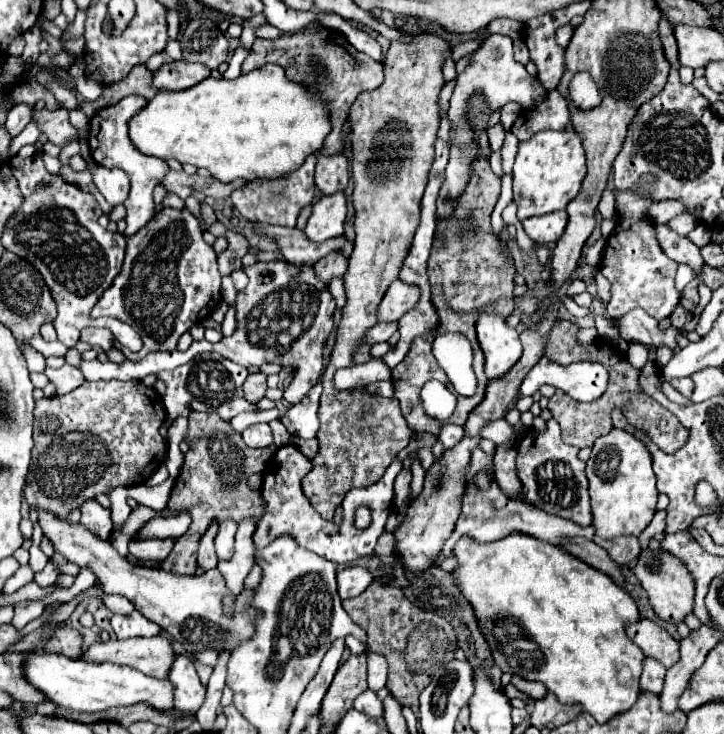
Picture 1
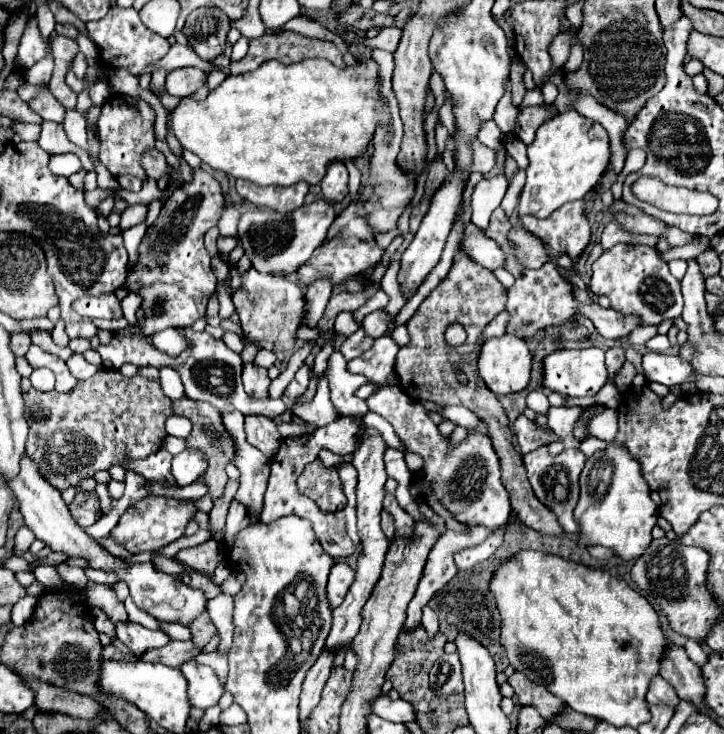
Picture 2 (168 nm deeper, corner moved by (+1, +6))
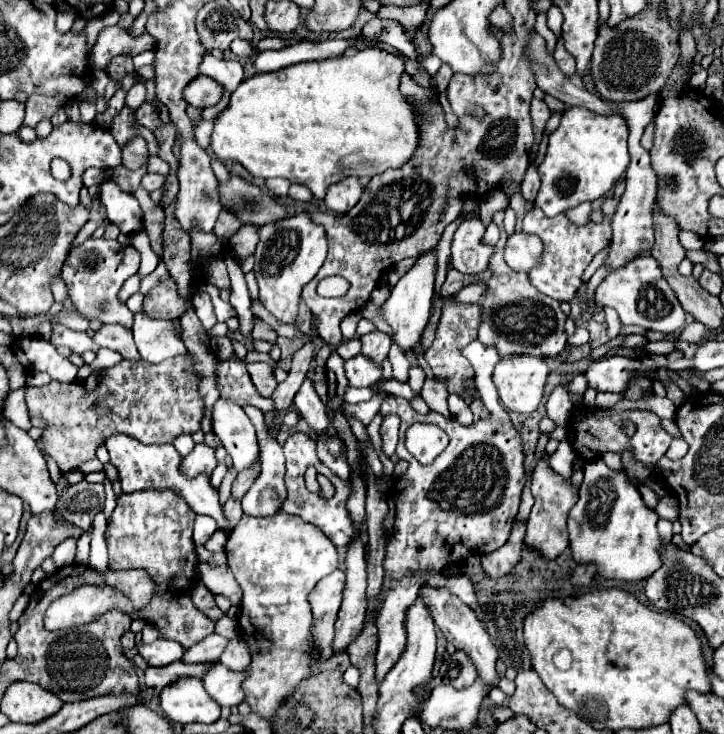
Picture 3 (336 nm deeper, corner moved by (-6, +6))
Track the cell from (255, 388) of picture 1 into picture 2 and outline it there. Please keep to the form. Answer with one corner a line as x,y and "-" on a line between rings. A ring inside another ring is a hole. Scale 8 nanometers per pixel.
245,363
243,365
243,385
247,395
251,397
267,397
271,379
267,377
267,369
255,365
255,363

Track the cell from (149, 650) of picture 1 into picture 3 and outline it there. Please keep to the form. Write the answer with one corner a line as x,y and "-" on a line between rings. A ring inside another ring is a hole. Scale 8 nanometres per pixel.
212,633
206,639
202,639
200,643
196,643
194,647
190,647
184,653
182,661
186,661
186,663
214,663
214,661
220,659
226,645
228,645
226,637
222,637
218,633

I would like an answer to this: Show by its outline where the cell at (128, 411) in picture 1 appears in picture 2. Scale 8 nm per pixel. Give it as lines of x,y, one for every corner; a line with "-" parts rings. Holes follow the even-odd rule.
115,369
101,371
87,381
79,381
69,393
41,393
31,389
25,393
25,417
29,419
27,457
39,465
41,475
55,489
65,491
67,487
79,487
81,481
93,477
97,471
109,469
111,465
125,465
129,459
145,459
159,451
167,437
165,419
171,413
171,401
163,395
159,381
151,381
141,375
125,377

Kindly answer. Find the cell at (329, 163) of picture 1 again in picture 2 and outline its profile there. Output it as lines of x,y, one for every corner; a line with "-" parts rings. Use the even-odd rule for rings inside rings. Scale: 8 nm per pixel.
337,159
337,161
331,161
327,165
327,171
325,171
325,177
321,181
321,193
327,201
341,201
345,195
347,195
347,169
345,165

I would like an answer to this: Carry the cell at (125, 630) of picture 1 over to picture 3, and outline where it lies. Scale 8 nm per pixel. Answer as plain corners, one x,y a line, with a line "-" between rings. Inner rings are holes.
156,639
150,645
140,643
140,655
146,659
150,667
166,667
174,661
180,661
184,649
180,649
178,643
172,643
168,639

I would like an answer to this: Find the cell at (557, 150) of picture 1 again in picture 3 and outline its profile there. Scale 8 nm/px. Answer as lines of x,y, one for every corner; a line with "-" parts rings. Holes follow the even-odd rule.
570,107
562,115
560,127
548,139
548,151
538,173
542,187
534,201
548,217
556,217
566,209
572,209
584,201
596,201
604,197
612,185
624,175
628,155
628,123
618,115
598,115
586,107

